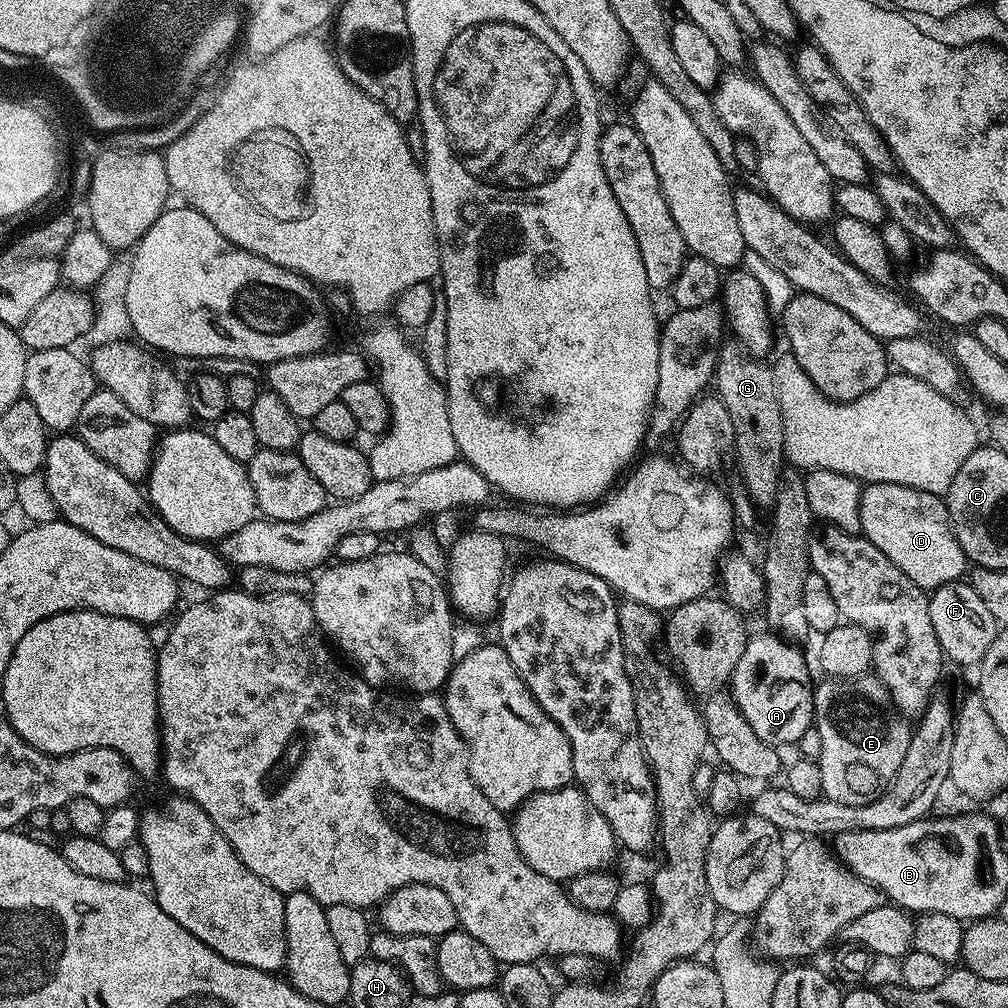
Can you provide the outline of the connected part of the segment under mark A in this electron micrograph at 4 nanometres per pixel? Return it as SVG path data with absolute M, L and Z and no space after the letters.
M776 634L767 635L753 635L746 650L742 650L742 658L738 658L738 666L734 666L730 681L732 701L762 742L773 746L795 745L814 724L814 679L808 673L808 664L795 643Z

